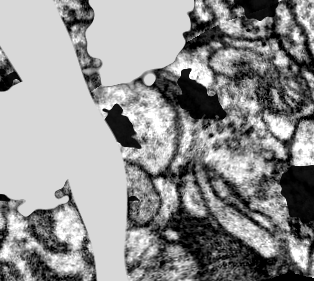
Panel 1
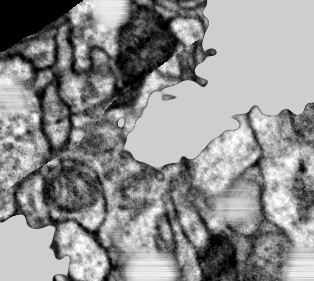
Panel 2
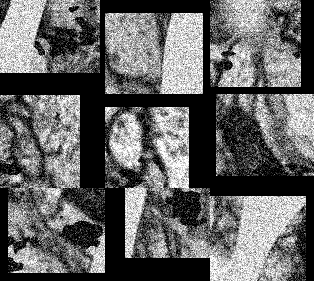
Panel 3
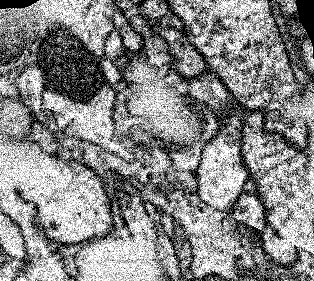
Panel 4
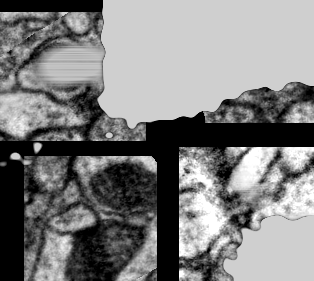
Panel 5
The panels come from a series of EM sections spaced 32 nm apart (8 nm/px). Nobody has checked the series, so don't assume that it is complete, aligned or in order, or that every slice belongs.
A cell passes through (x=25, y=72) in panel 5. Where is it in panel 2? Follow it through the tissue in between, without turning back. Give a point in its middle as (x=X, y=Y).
(x=72, y=193)

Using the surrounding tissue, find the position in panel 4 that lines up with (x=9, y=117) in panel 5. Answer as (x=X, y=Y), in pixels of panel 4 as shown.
(x=224, y=184)

